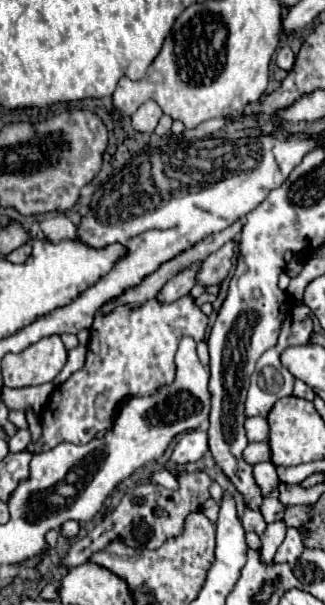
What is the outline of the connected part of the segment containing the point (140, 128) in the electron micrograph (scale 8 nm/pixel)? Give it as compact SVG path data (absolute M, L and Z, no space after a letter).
M148 100L148 102L144 102L144 104L132 114L132 128L134 128L136 132L148 132L148 134L152 134L162 114L164 114L162 108L160 108L154 100Z

